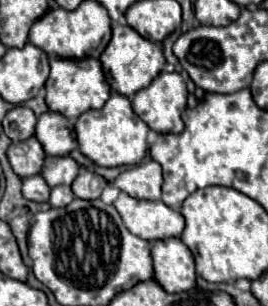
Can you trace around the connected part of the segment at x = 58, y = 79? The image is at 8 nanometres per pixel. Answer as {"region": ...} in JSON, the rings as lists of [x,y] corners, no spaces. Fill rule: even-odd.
{"region":[[[51,59],[51,73],[49,79],[45,81],[45,103],[51,111],[57,111],[61,115],[65,115],[67,119],[77,119],[81,113],[89,111],[89,109],[103,109],[111,89],[107,85],[107,79],[101,71],[101,65],[93,65],[91,69],[81,67],[77,61],[73,59]]]}

